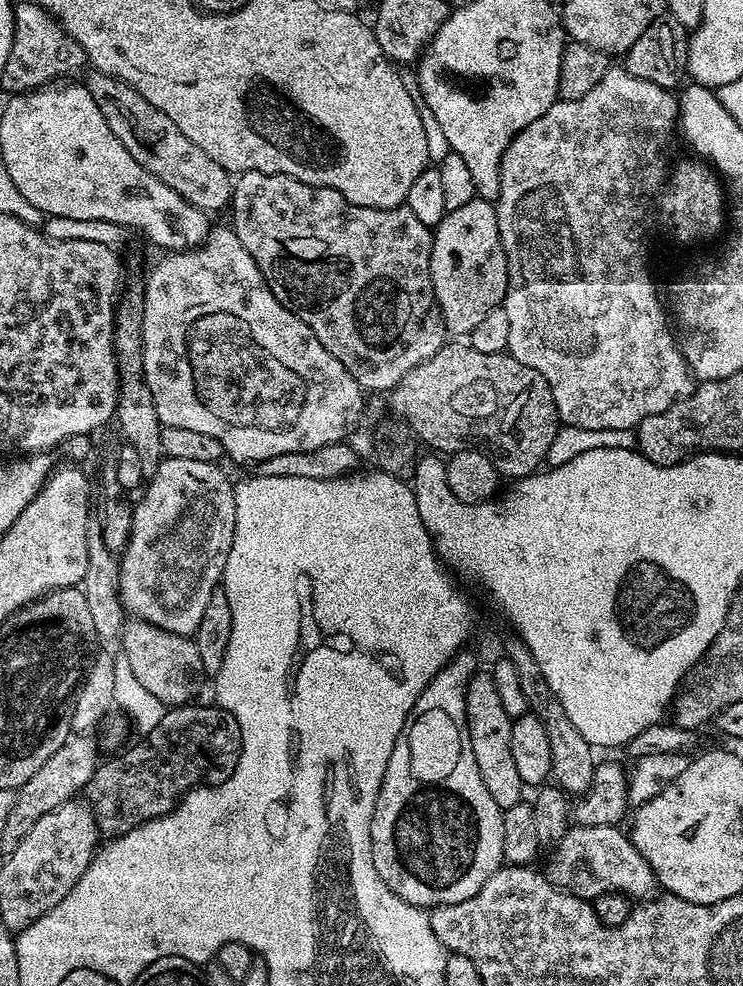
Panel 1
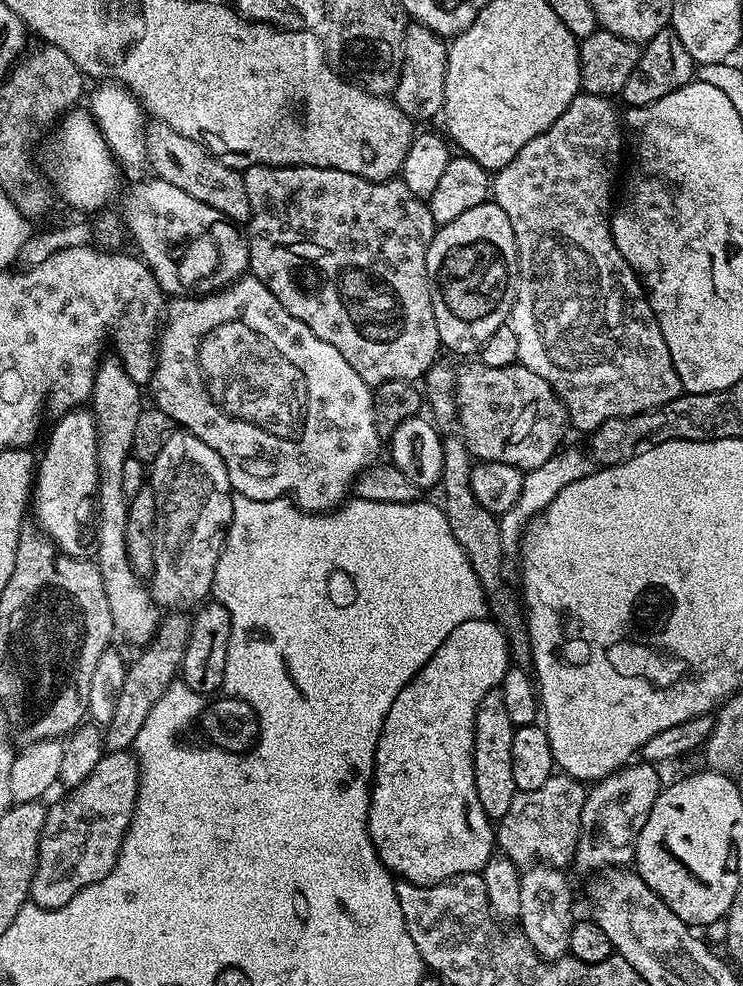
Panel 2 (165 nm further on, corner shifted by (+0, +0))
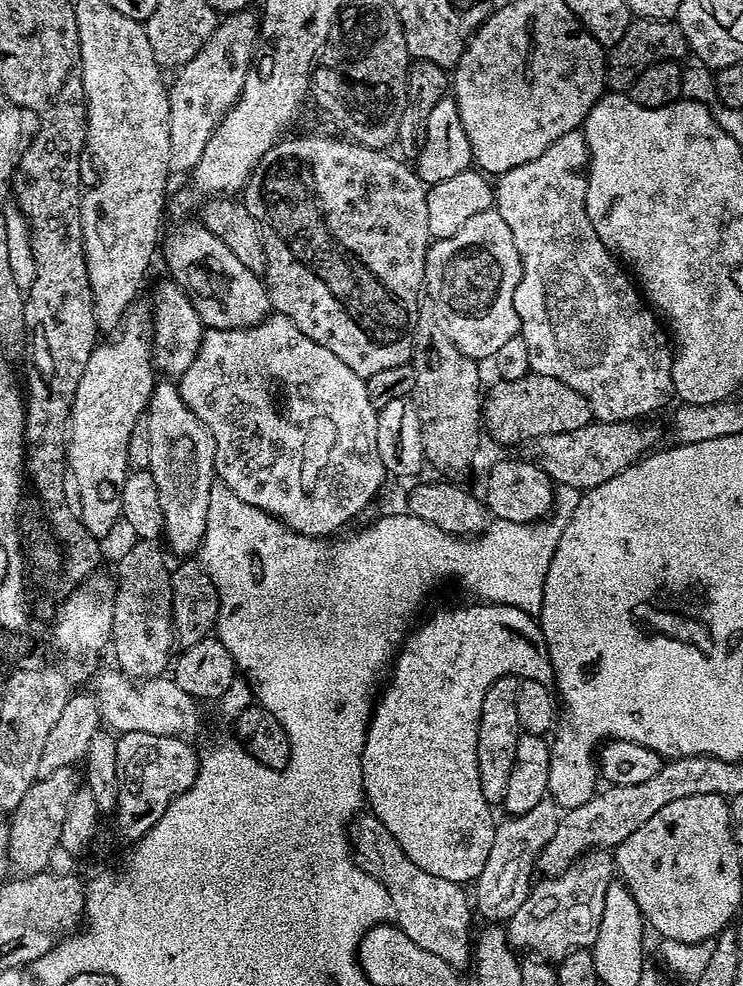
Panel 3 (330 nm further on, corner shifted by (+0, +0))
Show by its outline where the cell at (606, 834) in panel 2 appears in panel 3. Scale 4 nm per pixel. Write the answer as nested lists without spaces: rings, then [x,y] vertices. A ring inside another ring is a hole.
[[[608,850],[585,852],[575,864],[557,876],[533,883],[526,902],[506,922],[508,941],[516,950],[533,948],[533,953],[559,962],[576,948],[591,949],[598,936],[607,887],[614,881],[614,856]]]

